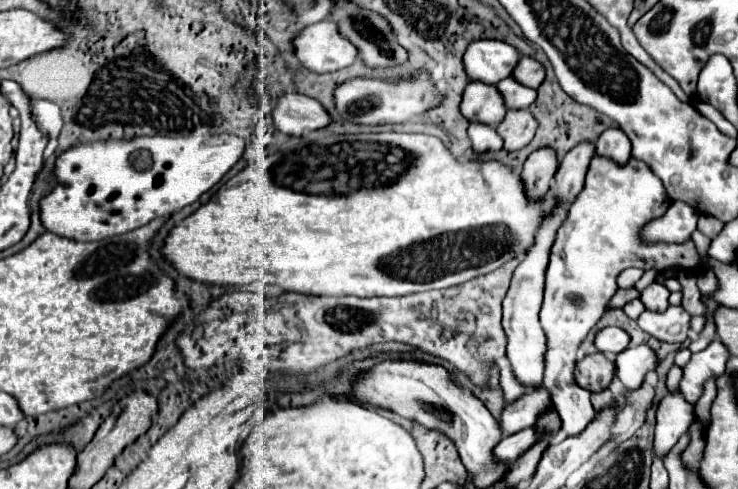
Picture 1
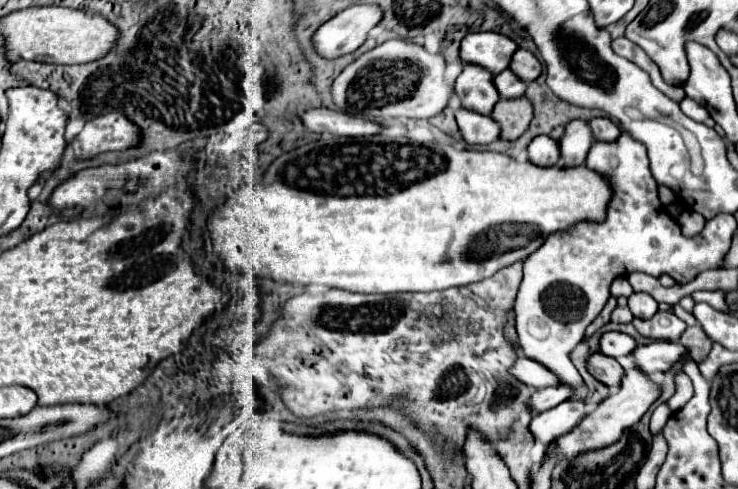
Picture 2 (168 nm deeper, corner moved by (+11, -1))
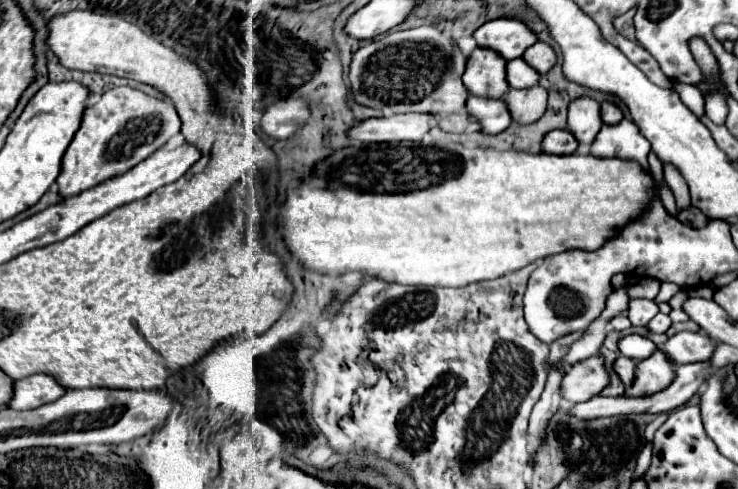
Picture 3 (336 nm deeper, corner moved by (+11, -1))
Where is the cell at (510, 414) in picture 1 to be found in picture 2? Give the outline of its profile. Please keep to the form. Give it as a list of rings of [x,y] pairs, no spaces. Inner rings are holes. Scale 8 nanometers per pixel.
[[[564,385],[538,389],[538,391],[534,391],[534,395],[528,399],[528,411],[530,411],[530,413],[548,411],[548,409],[556,407],[558,403],[566,401],[570,395],[572,395],[572,391],[570,391],[568,387],[564,387]]]

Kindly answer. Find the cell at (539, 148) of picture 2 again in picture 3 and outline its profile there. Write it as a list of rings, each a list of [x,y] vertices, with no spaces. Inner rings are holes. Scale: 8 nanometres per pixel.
[[[560,129],[560,131],[550,131],[544,137],[542,151],[552,153],[552,155],[566,155],[566,153],[574,153],[578,149],[578,145],[580,143],[568,129]]]

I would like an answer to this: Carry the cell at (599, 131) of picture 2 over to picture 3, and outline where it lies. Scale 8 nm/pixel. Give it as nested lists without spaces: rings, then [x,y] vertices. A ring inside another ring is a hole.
[[[604,101],[602,103],[602,121],[606,125],[616,125],[616,123],[620,123],[620,119],[622,119],[622,111],[614,103]]]

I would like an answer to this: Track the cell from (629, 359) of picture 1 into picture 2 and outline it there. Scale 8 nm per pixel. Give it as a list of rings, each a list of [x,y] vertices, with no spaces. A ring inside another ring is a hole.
[[[654,341],[650,345],[636,347],[630,357],[640,371],[650,375],[654,371],[668,371],[676,361],[682,361],[682,357],[686,357],[686,347],[670,341]]]

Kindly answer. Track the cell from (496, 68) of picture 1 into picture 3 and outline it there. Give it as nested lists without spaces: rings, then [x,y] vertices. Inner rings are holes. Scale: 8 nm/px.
[[[494,19],[484,23],[476,33],[480,47],[498,51],[504,59],[522,57],[522,53],[538,41],[538,35],[518,19]]]

